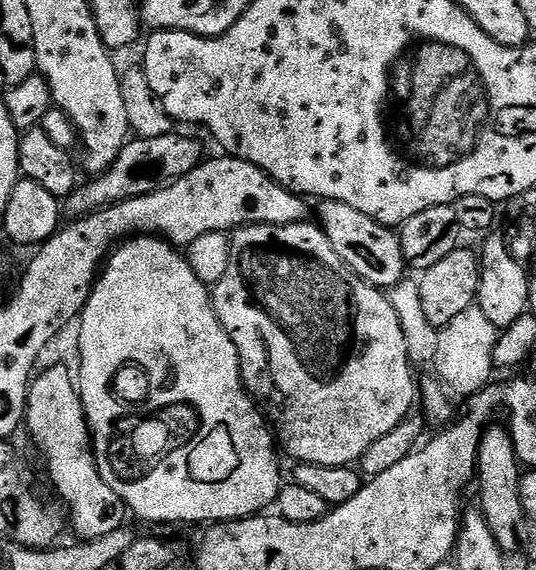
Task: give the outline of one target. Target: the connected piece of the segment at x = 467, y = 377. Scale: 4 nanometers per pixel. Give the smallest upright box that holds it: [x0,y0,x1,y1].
[435,308,499,395]

